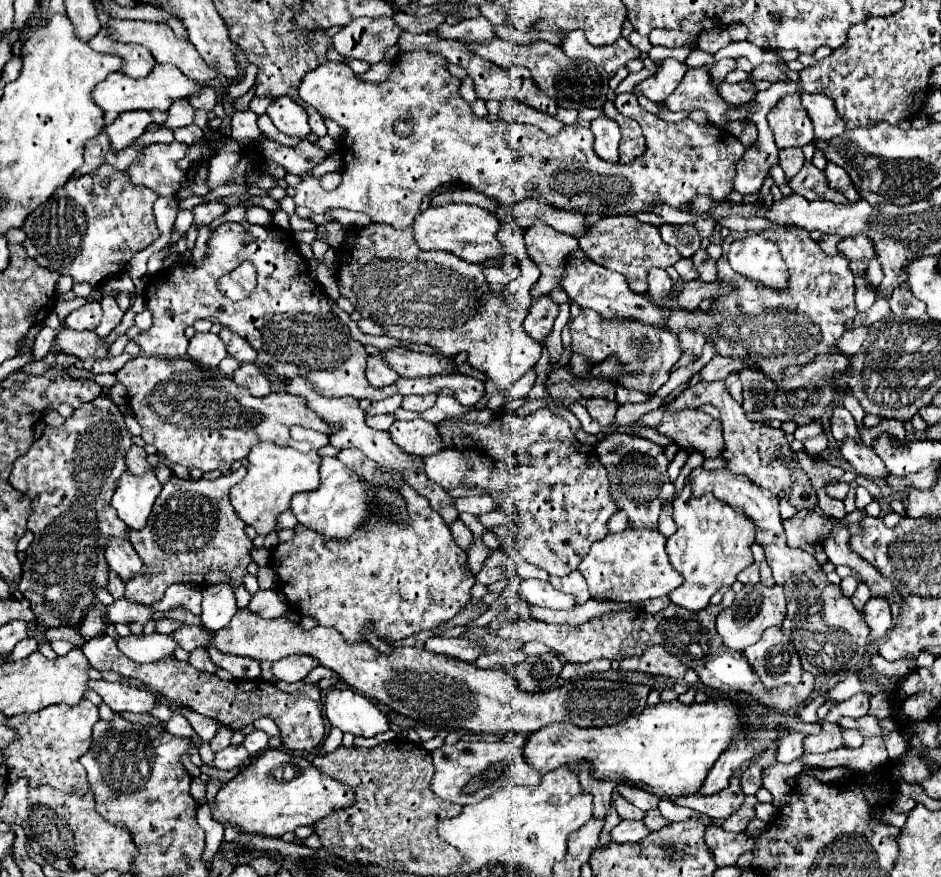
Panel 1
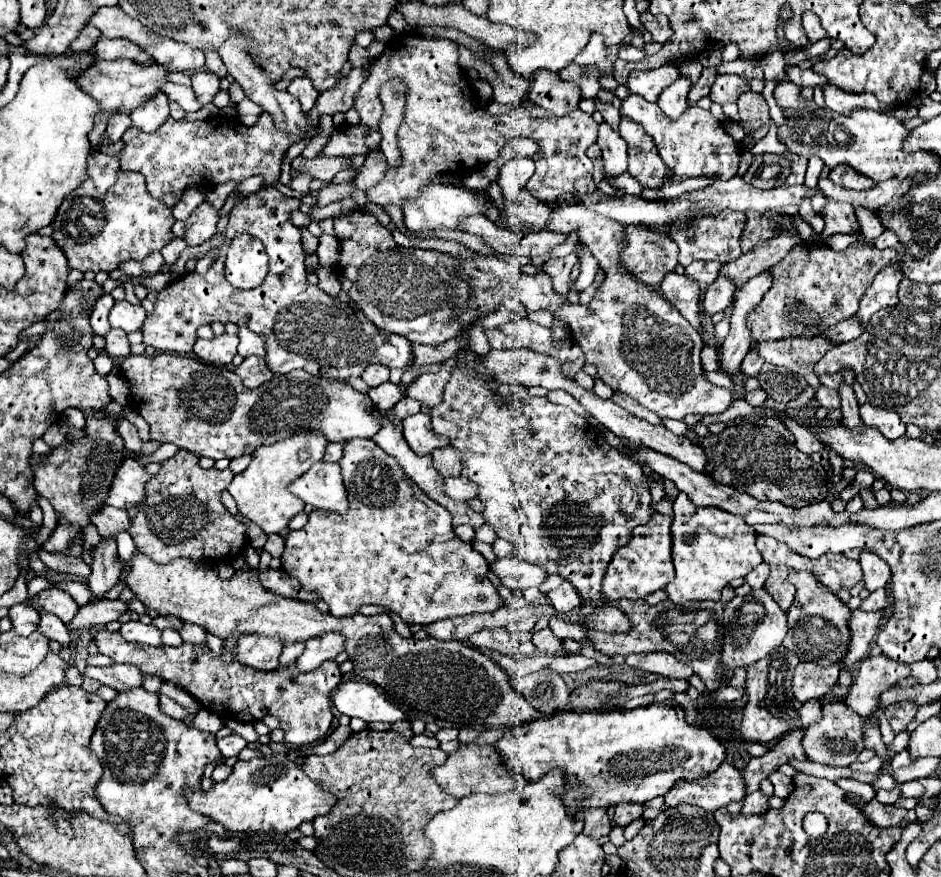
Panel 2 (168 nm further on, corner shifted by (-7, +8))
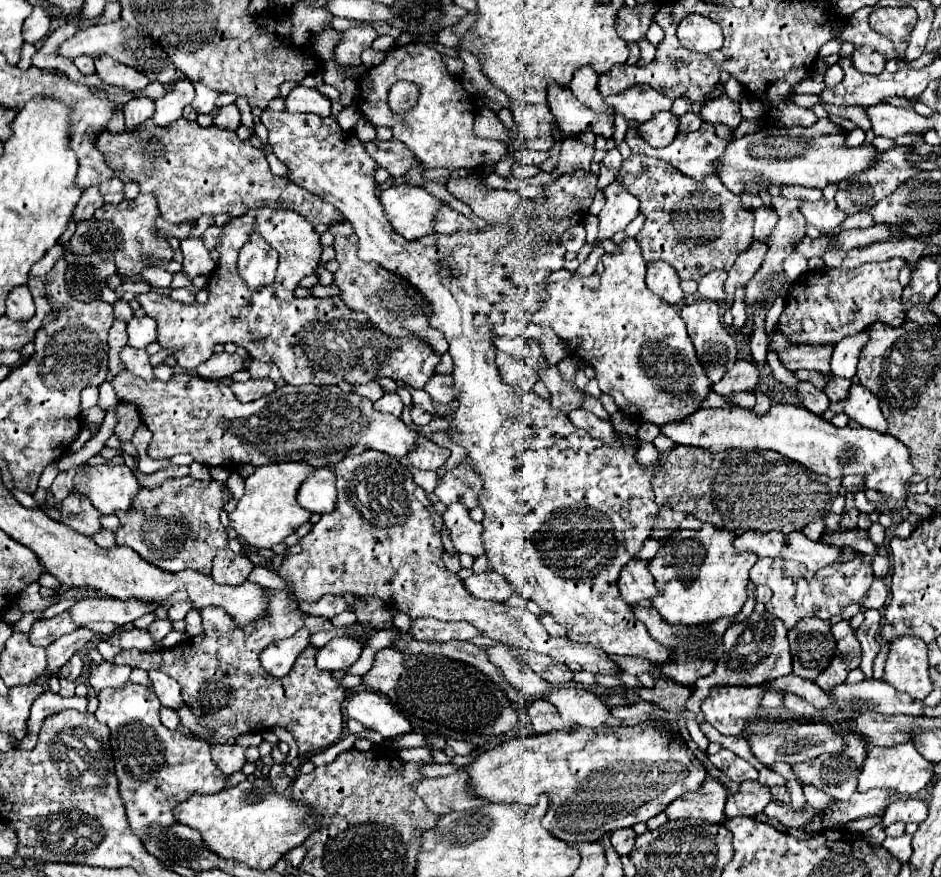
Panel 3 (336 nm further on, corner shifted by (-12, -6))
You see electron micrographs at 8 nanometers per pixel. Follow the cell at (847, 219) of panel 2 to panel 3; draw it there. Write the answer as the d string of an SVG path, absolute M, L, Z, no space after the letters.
M820 198L818 202L800 200L800 212L804 214L806 222L816 226L820 232L834 230L846 218L846 214L836 206L836 202L826 198Z

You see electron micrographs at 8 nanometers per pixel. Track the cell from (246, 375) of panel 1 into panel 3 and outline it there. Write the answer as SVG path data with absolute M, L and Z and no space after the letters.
M248 380L248 382L232 382L232 392L240 402L252 402L258 400L262 396L268 396L270 392L274 392L276 386L272 386L272 382L264 380Z

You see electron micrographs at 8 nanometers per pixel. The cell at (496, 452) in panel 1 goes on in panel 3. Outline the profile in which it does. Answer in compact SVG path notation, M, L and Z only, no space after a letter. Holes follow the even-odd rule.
M268 110L262 112L262 124L270 132L268 142L274 148L276 158L288 166L286 180L338 208L354 226L358 236L358 256L406 278L428 302L430 326L444 332L450 344L448 352L454 360L454 386L460 390L460 406L456 414L452 414L452 428L456 430L452 440L468 450L468 456L474 460L474 470L484 478L484 492L480 496L480 508L484 510L482 540L492 570L510 582L516 596L526 596L544 612L552 614L556 622L564 624L568 640L592 644L602 648L606 654L638 656L656 664L670 662L672 650L650 638L646 626L634 618L632 606L622 600L616 586L622 566L630 562L642 548L644 540L650 538L658 516L654 490L650 486L652 476L634 456L638 450L636 432L640 422L630 414L616 412L612 416L612 424L622 436L616 442L606 444L592 438L588 432L578 430L568 416L556 410L548 400L534 392L524 392L518 386L506 384L494 364L492 338L504 336L506 332L524 332L524 328L532 322L532 314L546 302L548 276L564 268L566 248L562 246L562 234L570 226L582 222L584 214L588 214L594 194L598 192L596 174L582 170L562 174L552 184L544 186L546 204L526 198L526 206L522 206L516 214L516 220L534 220L524 222L530 228L526 238L512 240L512 228L508 224L496 224L472 232L432 232L424 238L408 242L390 230L390 224L384 218L376 196L378 184L374 180L378 164L374 158L370 158L364 142L358 140L354 130L342 130L334 118ZM538 232L544 232L544 244L540 246L536 242ZM550 232L558 236L552 240Z

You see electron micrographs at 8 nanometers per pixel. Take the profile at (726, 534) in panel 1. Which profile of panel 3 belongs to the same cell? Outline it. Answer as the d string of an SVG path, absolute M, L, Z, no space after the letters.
M686 516L678 530L674 530L670 536L662 540L660 550L656 556L648 562L648 570L654 576L658 596L652 598L652 608L658 610L658 614L668 624L684 624L684 626L698 626L716 622L720 618L736 618L746 602L746 584L748 584L748 572L756 564L756 554L736 554L736 548L732 546L736 534L728 534L728 530L716 530L708 522L700 522L694 516Z

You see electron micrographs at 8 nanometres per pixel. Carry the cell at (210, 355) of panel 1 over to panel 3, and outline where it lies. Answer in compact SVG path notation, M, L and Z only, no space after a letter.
M214 354L208 362L200 364L196 368L196 374L206 378L206 380L220 380L220 378L228 378L234 372L238 372L242 368L244 360L238 354Z

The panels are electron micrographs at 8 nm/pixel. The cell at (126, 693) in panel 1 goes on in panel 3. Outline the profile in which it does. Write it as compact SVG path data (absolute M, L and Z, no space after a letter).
M102 660L90 670L90 686L96 692L104 688L120 688L124 686L124 682L130 680L130 672L132 672L130 666L116 666L114 662Z

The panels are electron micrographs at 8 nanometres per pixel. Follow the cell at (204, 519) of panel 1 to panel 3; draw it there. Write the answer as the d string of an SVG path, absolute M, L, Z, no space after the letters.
M190 476L170 478L158 488L140 488L132 498L130 510L118 510L120 534L114 532L116 544L126 544L136 550L146 562L166 570L180 572L186 568L210 574L216 550L228 548L228 534L218 520L228 496L216 480L194 480Z

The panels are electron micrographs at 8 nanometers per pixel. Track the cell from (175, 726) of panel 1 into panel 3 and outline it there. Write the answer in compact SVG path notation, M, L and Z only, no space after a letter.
M162 708L160 710L160 722L168 728L168 730L176 730L180 726L180 718L176 714L176 710L172 708Z

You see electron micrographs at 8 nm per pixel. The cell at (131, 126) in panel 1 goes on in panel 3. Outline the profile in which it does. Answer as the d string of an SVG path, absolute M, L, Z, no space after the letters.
M180 78L174 82L174 86L160 98L156 100L156 112L152 120L158 126L166 126L168 122L174 122L182 116L182 110L186 104L194 100L194 86L190 80Z

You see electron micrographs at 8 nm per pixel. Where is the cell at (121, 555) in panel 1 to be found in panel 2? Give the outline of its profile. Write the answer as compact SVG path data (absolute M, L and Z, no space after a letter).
M105 506L99 512L99 516L95 516L93 524L97 526L97 530L103 538L107 538L107 536L115 538L119 532L129 532L129 528L131 528L131 520L127 516L127 510L117 510L111 506Z

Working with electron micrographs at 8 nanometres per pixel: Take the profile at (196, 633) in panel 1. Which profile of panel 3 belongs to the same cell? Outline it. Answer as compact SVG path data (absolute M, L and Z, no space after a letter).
M156 620L156 622L152 622L152 624L148 626L148 632L152 634L152 638L154 638L156 642L160 642L170 630L172 630L170 620Z

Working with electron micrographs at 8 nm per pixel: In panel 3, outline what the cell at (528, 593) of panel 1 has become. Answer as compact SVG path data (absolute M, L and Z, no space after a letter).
M484 572L484 574L472 574L466 578L464 588L482 600L492 600L492 602L506 602L512 596L512 586L508 586L506 578L502 578L496 572Z

